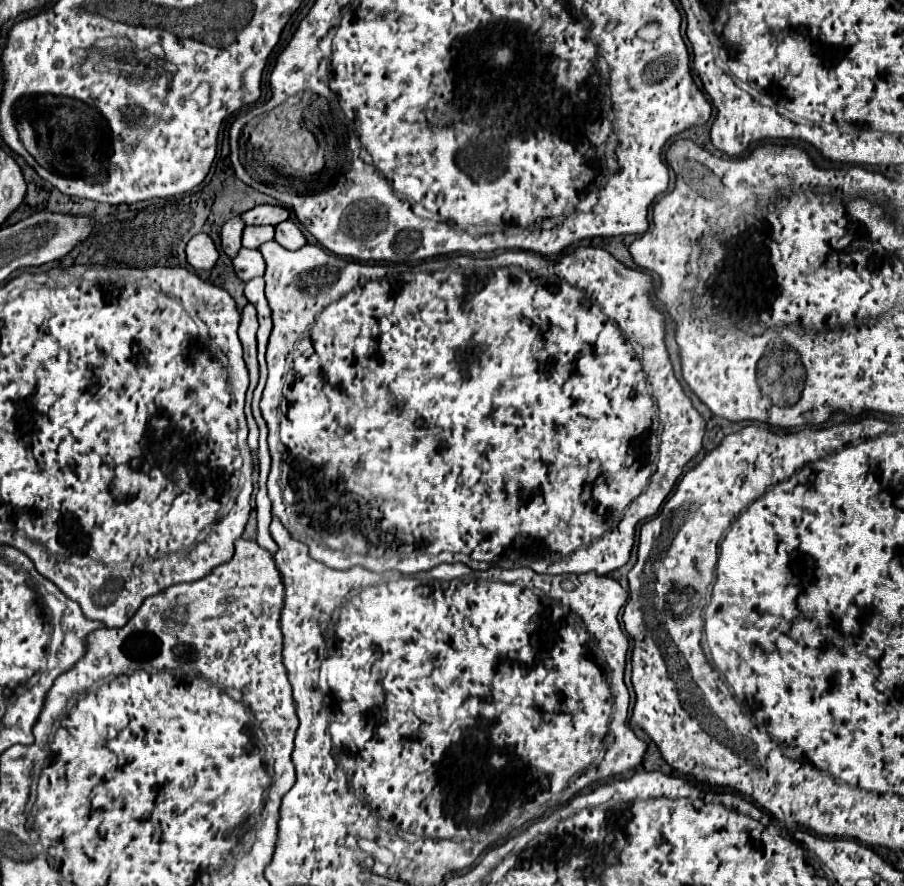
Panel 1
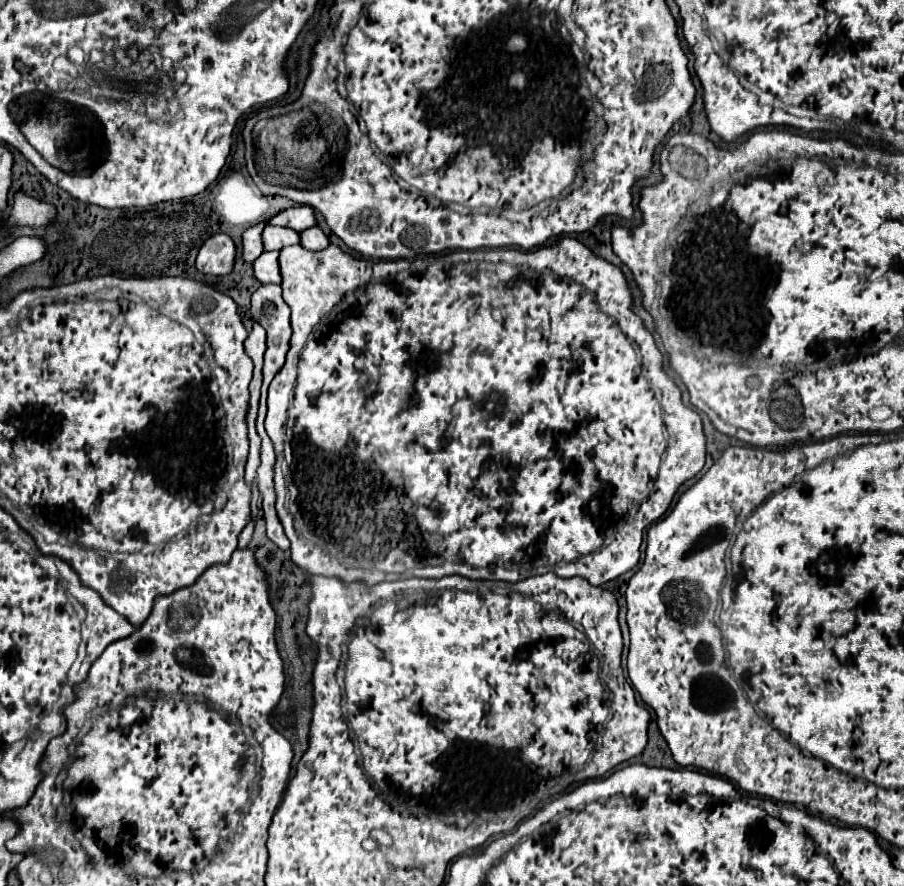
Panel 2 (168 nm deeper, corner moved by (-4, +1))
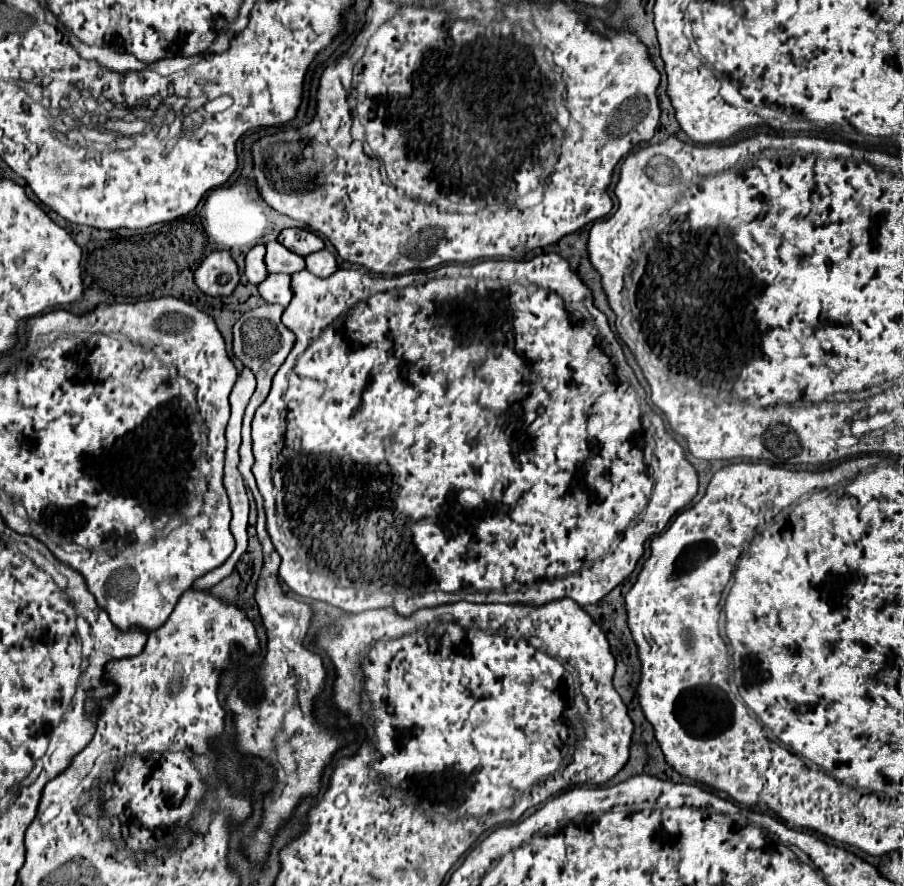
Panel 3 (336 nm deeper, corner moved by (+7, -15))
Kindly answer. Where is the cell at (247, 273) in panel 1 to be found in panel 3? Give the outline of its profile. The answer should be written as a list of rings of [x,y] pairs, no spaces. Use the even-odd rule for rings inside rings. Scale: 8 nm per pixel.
[[[270,274],[262,284],[258,284],[260,296],[270,304],[290,304],[292,292],[290,292],[290,276],[288,274]]]

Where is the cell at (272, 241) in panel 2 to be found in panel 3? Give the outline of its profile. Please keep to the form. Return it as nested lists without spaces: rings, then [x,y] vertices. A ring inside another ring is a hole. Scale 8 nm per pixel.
[[[270,242],[266,244],[266,266],[268,266],[268,272],[294,274],[294,272],[304,270],[306,262],[302,256],[290,252],[280,242]]]

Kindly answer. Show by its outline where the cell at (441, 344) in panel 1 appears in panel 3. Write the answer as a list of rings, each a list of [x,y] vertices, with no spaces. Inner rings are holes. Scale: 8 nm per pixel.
[[[554,252],[538,254],[522,262],[482,260],[470,266],[445,264],[430,272],[412,272],[396,278],[362,272],[362,268],[340,268],[330,278],[318,278],[308,270],[302,270],[292,276],[292,292],[294,298],[284,310],[282,322],[296,334],[296,344],[274,375],[274,384],[266,402],[256,410],[252,422],[252,474],[264,498],[266,528],[272,538],[276,536],[274,532],[278,532],[280,546],[276,546],[276,538],[272,542],[282,558],[280,578],[298,596],[322,600],[350,614],[392,608],[400,616],[410,616],[420,608],[434,608],[460,600],[476,604],[542,606],[552,600],[572,598],[578,606],[596,604],[632,574],[638,560],[644,556],[646,540],[660,534],[670,518],[686,508],[698,492],[694,466],[684,458],[680,444],[666,434],[662,418],[646,404],[644,388],[626,364],[624,352],[610,330],[606,316],[592,304],[588,286],[570,270],[568,262]],[[372,292],[380,292],[380,304],[364,304],[374,296]],[[348,314],[354,314],[354,328],[348,328]]]

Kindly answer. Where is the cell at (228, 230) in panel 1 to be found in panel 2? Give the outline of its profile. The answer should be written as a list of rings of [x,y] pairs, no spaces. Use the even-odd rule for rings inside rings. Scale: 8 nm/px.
[[[253,224],[243,232],[241,242],[243,242],[243,260],[245,262],[253,262],[263,252],[263,244],[261,244],[263,228],[265,228],[265,224]]]

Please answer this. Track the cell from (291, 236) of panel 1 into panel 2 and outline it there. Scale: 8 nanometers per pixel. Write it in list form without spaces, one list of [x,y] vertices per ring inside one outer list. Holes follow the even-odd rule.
[[[317,226],[305,232],[299,232],[299,240],[301,240],[301,246],[307,250],[323,250],[329,244],[329,238]]]

